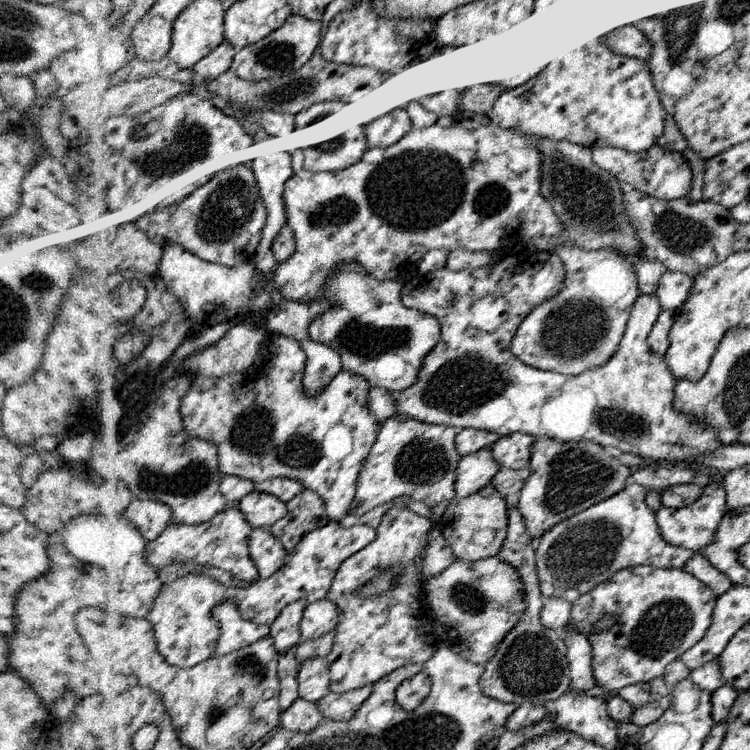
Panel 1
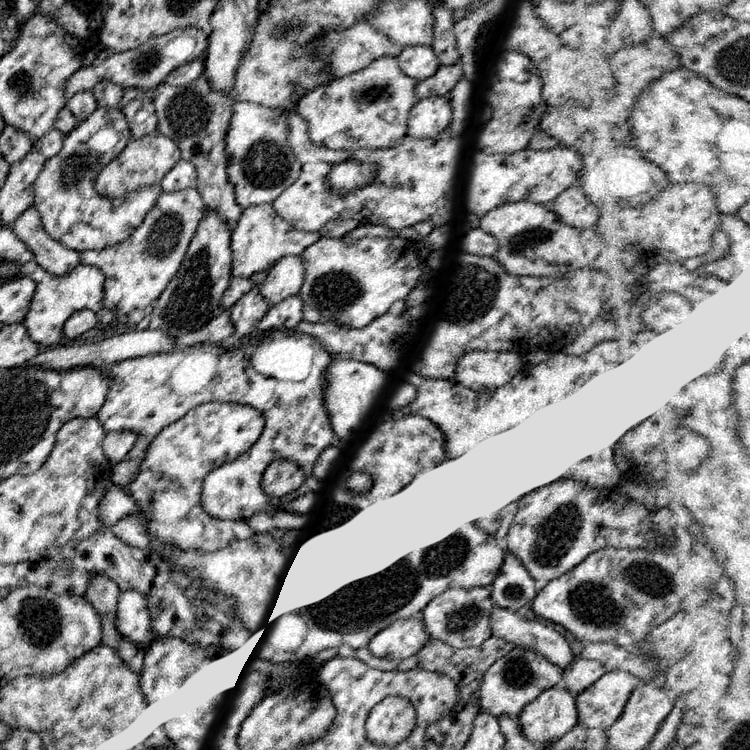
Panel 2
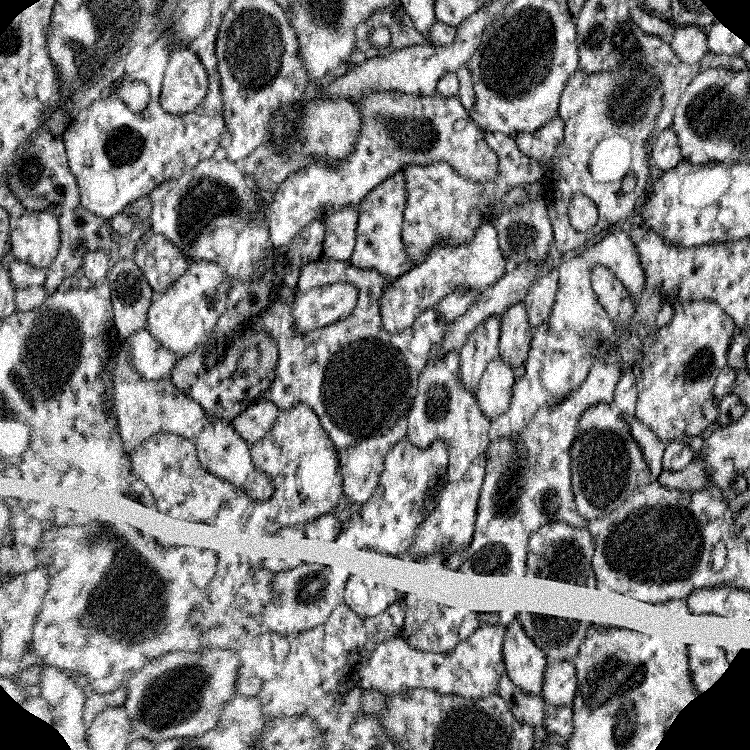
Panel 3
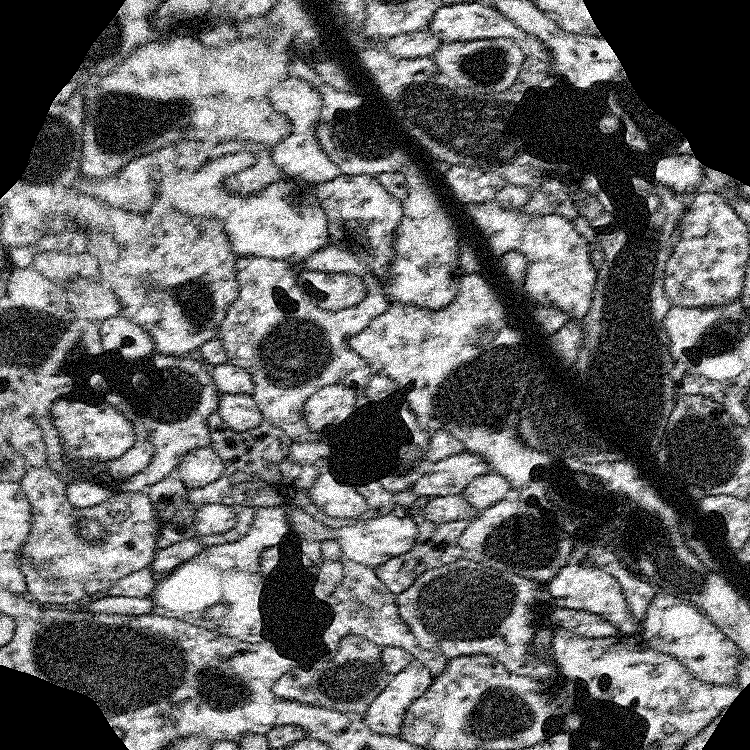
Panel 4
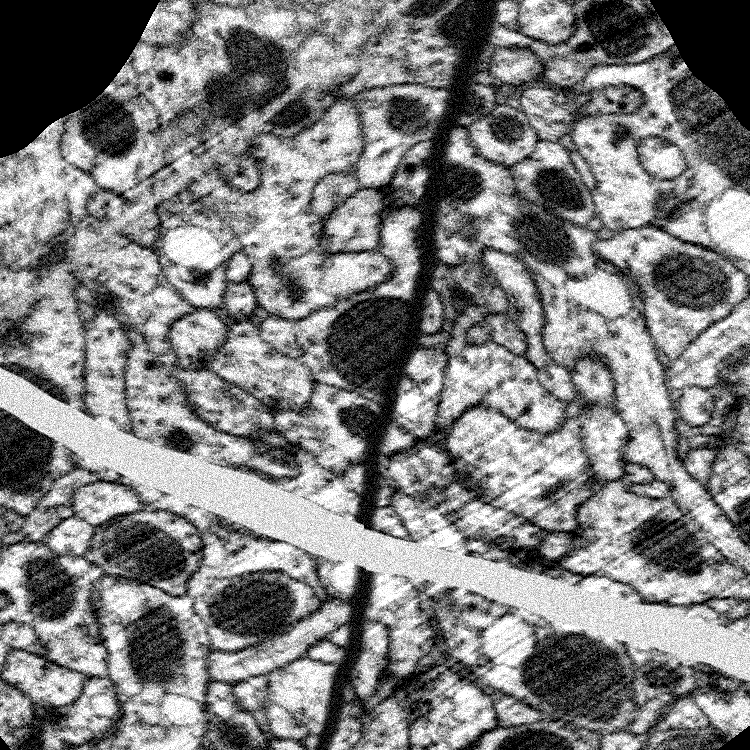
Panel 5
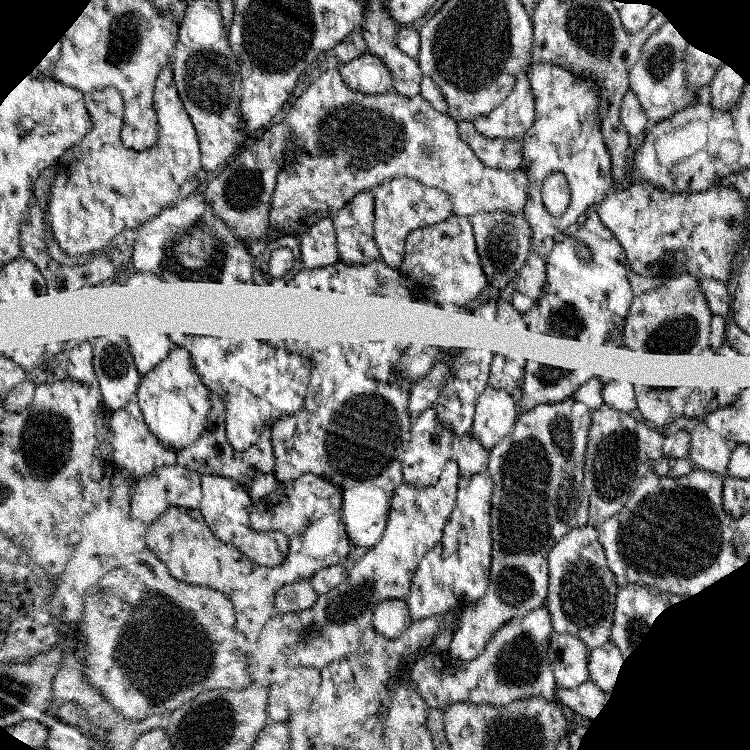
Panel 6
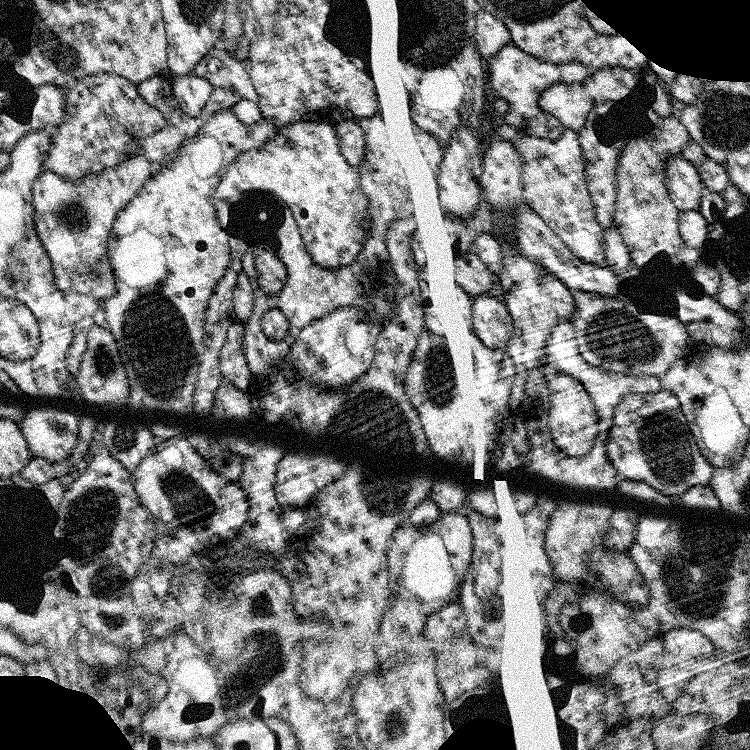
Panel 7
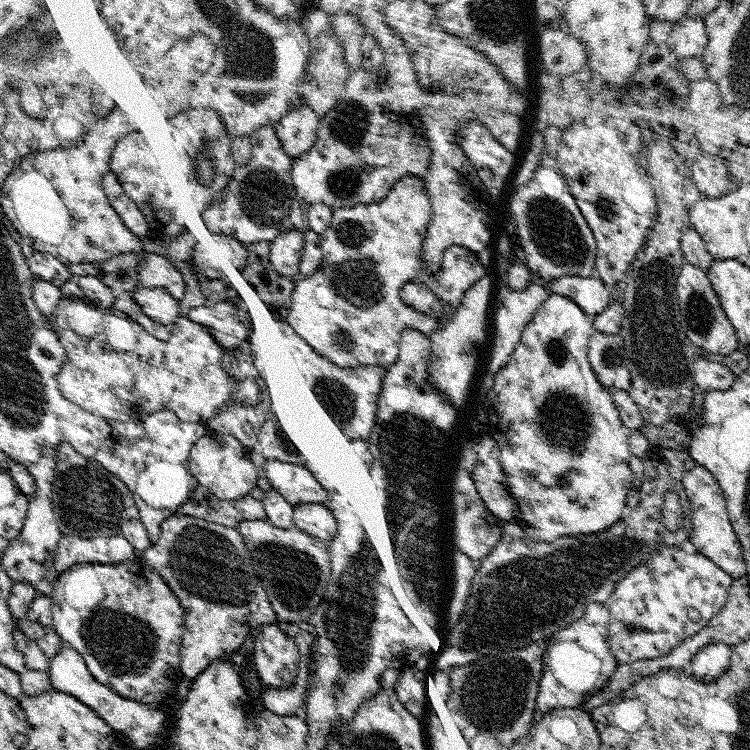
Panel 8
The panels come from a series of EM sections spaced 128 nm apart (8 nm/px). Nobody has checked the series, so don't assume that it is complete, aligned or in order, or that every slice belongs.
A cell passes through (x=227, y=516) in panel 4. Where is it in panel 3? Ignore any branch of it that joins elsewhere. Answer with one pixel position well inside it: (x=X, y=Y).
(x=527, y=660)

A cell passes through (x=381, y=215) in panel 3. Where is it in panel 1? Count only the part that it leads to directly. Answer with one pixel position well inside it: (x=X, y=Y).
(x=471, y=382)

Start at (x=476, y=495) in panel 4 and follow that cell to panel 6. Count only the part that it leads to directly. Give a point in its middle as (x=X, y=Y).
(x=508, y=369)

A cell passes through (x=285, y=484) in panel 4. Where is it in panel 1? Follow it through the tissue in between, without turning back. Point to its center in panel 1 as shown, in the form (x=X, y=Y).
(x=374, y=519)

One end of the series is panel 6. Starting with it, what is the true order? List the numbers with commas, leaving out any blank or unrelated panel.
6, 3, 5, 7, 2, 1, 8, 4

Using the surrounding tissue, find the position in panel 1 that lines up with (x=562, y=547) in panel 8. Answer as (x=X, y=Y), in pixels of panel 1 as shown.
(x=545, y=186)

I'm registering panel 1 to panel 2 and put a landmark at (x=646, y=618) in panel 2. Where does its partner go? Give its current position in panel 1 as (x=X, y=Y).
(x=142, y=115)

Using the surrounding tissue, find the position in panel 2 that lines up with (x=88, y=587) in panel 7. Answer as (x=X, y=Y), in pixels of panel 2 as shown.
(x=675, y=602)

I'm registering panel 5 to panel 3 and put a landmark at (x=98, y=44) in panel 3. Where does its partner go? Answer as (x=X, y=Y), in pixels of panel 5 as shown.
(x=727, y=118)

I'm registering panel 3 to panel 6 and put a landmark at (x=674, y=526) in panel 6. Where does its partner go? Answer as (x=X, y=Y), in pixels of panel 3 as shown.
(x=657, y=539)

